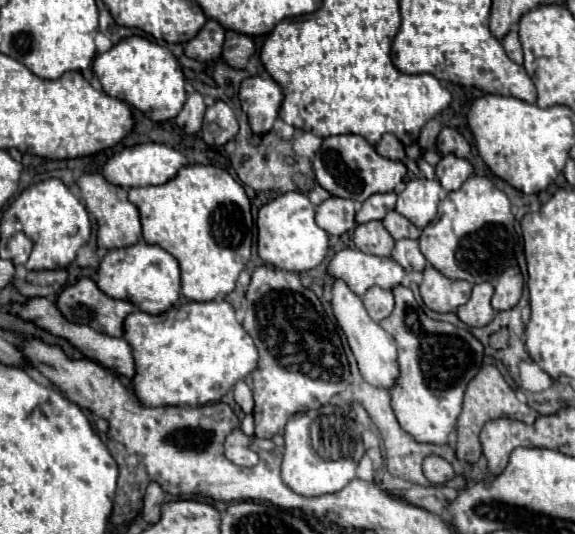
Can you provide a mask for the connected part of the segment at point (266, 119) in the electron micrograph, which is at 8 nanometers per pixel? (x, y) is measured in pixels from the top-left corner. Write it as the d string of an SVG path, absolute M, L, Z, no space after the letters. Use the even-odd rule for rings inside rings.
M250 76L240 84L240 104L256 134L272 130L282 100L282 88L272 78L264 80L260 76Z

